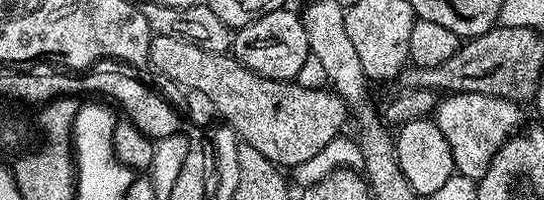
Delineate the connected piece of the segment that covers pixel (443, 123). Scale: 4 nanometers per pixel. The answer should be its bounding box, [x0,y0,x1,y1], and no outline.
[434,92,525,180]

